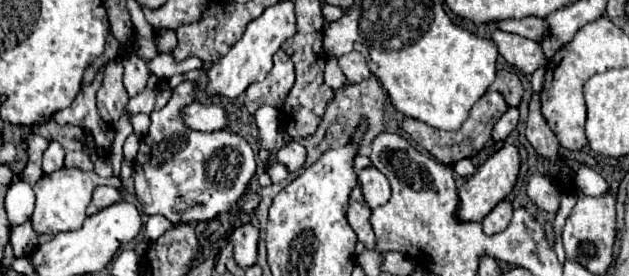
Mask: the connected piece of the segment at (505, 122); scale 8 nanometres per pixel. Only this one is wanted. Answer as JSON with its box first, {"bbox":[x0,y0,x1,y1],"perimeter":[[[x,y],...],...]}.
{"bbox":[493,107,519,141],"perimeter":[[[511,107],[493,127],[493,141],[505,141],[509,137],[509,133],[517,127],[519,121],[519,111],[515,107]]]}

